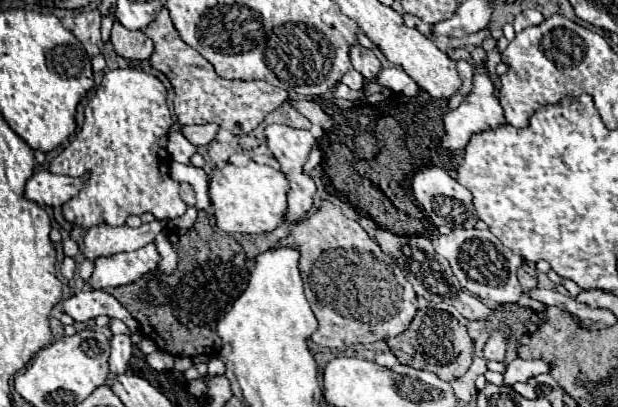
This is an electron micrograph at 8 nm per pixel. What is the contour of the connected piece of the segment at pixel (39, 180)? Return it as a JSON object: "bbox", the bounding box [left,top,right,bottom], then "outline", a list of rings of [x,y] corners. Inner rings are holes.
{"bbox":[25,170,89,208],"outline":[[[41,170],[27,180],[25,198],[45,208],[63,206],[67,200],[79,194],[87,178],[89,178],[89,172],[83,174],[81,178],[73,178],[73,176],[61,176],[61,174],[51,174],[49,170]]]}

